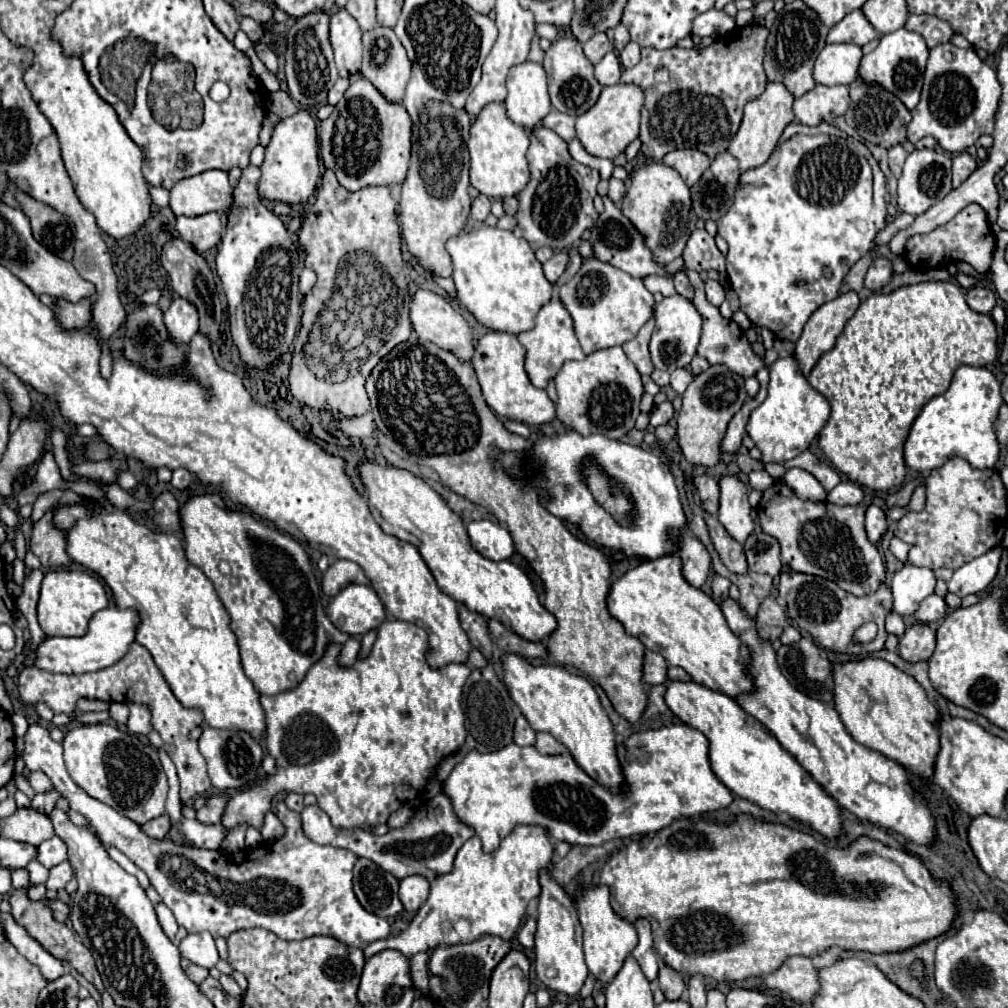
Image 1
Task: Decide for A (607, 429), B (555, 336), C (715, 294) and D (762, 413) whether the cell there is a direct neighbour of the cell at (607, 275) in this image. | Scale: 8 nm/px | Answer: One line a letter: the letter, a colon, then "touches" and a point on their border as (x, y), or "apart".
A: touches (603, 348)
B: touches (572, 323)
C: apart
D: apart

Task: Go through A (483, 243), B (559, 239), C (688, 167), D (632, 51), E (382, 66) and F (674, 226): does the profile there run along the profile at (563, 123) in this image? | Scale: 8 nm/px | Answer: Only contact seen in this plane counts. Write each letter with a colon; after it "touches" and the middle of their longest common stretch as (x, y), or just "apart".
A: apart
B: touches (554, 132)
C: apart
D: apart
E: apart
F: apart

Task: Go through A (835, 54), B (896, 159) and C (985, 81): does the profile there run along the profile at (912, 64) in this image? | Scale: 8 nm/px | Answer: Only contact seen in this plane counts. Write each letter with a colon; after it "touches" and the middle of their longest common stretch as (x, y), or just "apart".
A: touches (857, 67)
B: apart
C: touches (922, 81)

